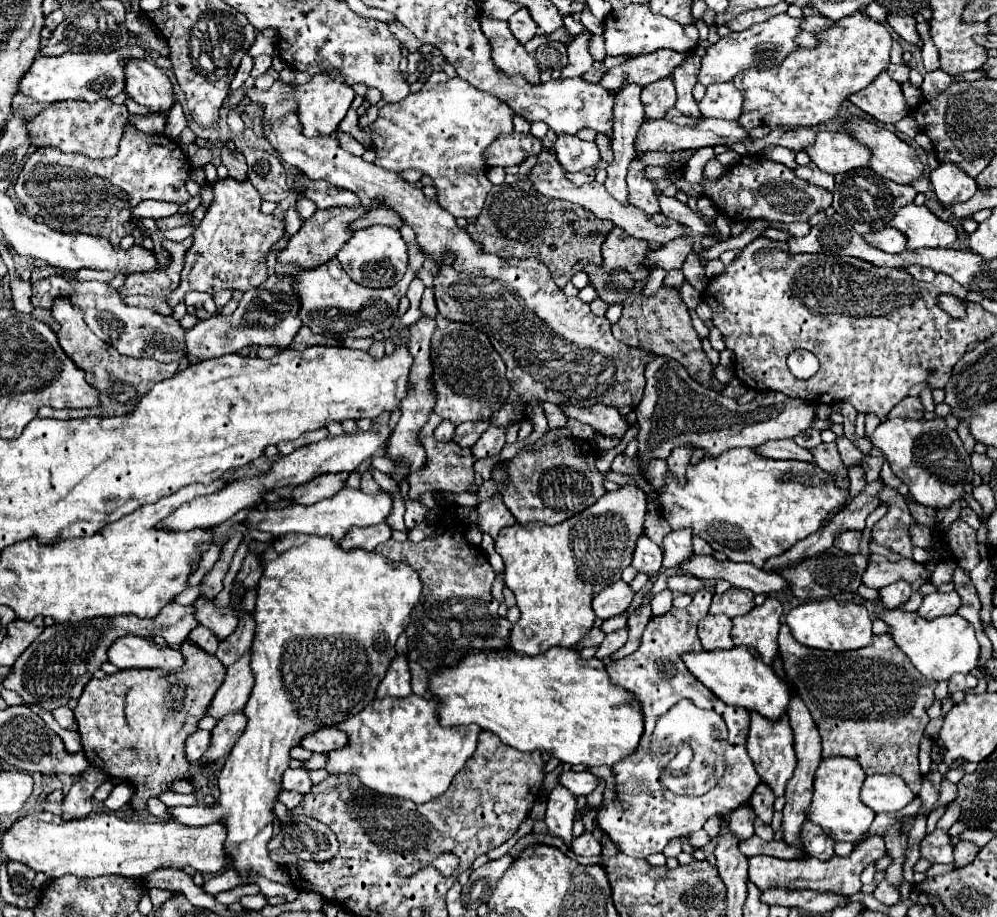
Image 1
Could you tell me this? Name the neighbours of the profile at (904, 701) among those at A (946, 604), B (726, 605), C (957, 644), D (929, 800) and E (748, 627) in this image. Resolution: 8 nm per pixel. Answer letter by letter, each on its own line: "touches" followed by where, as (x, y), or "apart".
A: apart
B: apart
C: touches (908, 659)
D: touches (921, 786)
E: touches (777, 638)

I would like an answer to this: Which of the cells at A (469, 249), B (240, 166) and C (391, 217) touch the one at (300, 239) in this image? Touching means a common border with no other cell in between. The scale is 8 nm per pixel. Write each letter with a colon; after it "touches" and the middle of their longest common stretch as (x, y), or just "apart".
A: touches (365, 205)
B: apart
C: touches (355, 220)

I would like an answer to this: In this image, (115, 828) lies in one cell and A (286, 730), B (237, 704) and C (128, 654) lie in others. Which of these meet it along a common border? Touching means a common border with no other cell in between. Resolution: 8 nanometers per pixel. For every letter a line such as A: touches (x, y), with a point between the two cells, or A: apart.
A: touches (207, 824)
B: apart
C: apart

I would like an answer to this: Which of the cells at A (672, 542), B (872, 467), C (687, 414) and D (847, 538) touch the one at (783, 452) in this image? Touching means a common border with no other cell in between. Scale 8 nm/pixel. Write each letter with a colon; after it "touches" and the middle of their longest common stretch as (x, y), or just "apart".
A: apart
B: apart
C: touches (773, 439)
D: apart

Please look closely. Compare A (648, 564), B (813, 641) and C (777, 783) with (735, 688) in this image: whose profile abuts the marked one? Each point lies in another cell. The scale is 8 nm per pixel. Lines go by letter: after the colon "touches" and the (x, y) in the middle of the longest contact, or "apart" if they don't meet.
A: apart
B: apart
C: touches (766, 716)

